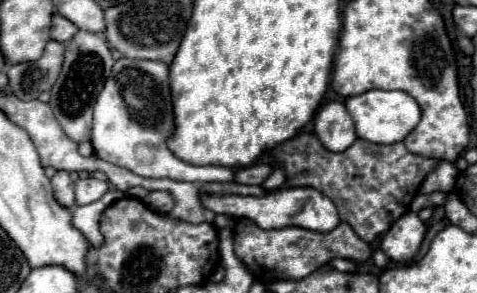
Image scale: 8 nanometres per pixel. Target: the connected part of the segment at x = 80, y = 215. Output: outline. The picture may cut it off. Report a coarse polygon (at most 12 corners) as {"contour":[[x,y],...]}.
{"contour":[[110,189],[102,199],[76,207],[72,225],[94,245],[102,243],[100,213],[124,191]]}

